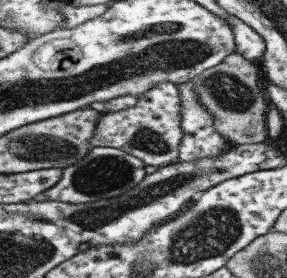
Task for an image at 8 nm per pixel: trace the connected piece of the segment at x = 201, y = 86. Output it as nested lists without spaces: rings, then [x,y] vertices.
[[[232,52],[221,63],[195,76],[193,80],[200,104],[211,112],[215,129],[231,142],[239,145],[263,142],[269,139],[263,91],[259,89],[259,70],[239,53]]]

